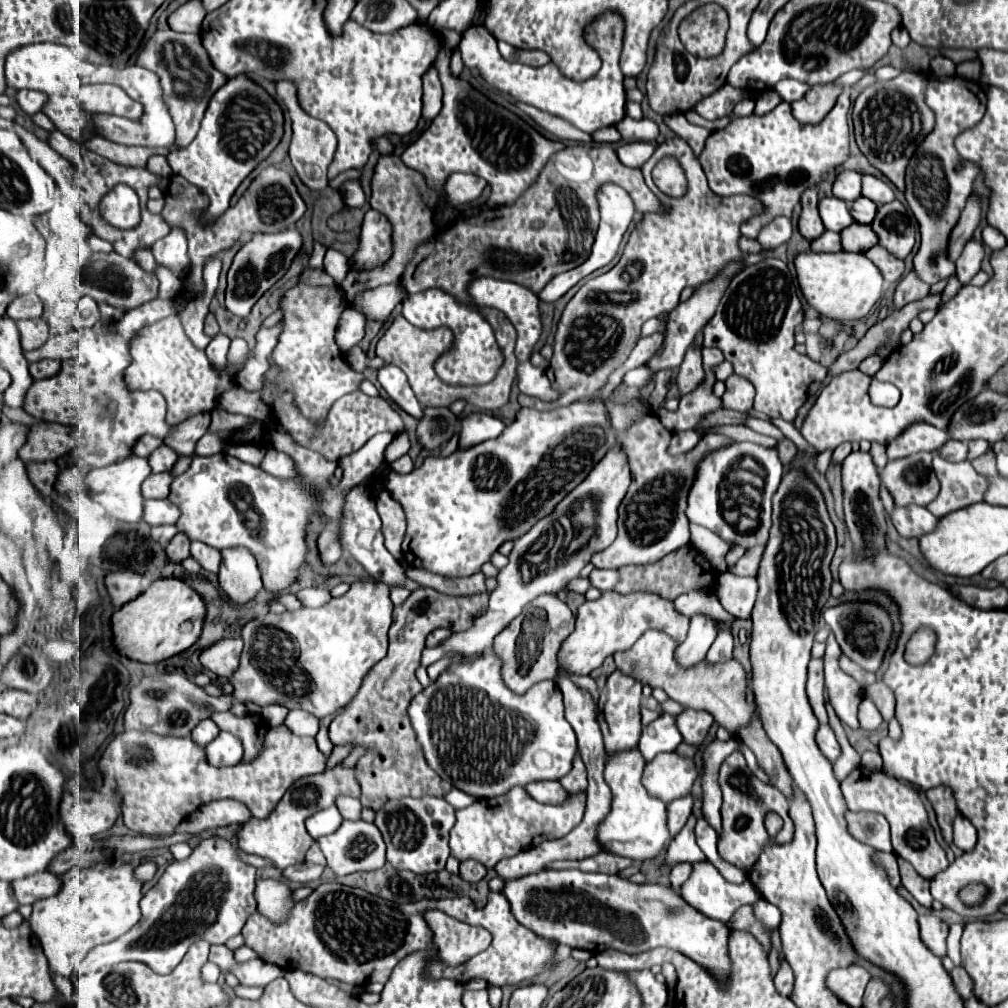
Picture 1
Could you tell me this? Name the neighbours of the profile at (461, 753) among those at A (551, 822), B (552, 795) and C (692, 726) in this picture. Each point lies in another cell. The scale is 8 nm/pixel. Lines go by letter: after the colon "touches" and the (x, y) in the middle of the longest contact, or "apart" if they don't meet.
A: touches (500, 794)
B: touches (540, 779)
C: apart

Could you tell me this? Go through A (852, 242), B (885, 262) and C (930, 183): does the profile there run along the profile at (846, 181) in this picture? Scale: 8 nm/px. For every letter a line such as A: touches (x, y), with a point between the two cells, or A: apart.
A: apart
B: apart
C: apart

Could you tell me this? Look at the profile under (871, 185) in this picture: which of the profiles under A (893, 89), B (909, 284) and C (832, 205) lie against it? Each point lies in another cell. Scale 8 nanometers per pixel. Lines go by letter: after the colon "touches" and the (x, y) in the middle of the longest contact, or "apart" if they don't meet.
A: touches (888, 181)
B: apart
C: apart

